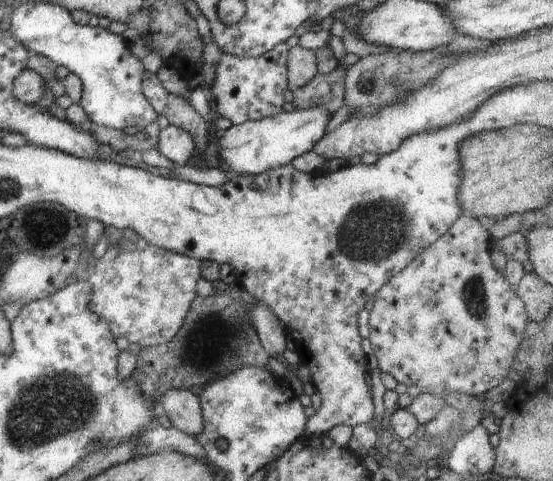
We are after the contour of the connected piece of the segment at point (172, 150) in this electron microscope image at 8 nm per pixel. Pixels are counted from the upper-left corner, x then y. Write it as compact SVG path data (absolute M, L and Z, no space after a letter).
M175 125L160 130L157 149L178 166L193 161L193 140L188 132Z

